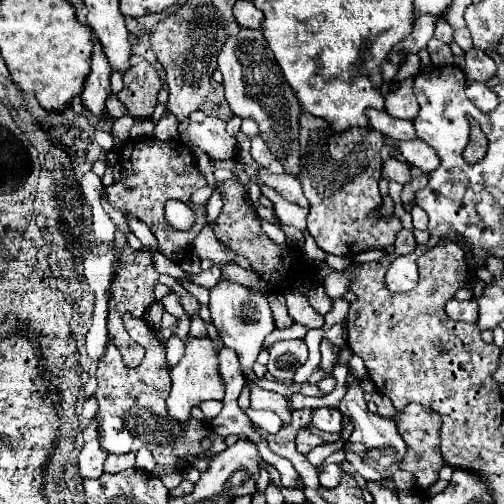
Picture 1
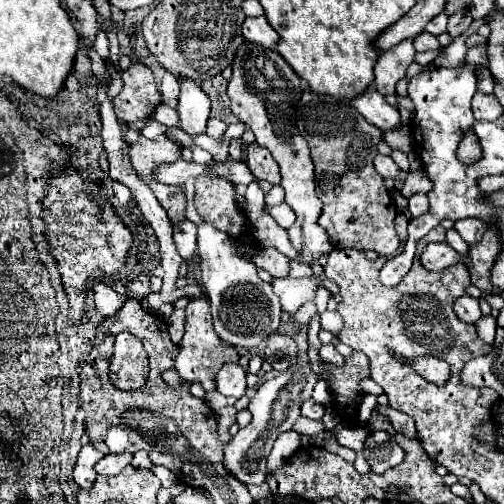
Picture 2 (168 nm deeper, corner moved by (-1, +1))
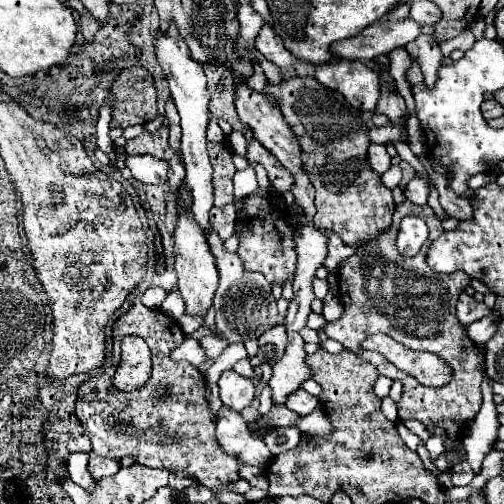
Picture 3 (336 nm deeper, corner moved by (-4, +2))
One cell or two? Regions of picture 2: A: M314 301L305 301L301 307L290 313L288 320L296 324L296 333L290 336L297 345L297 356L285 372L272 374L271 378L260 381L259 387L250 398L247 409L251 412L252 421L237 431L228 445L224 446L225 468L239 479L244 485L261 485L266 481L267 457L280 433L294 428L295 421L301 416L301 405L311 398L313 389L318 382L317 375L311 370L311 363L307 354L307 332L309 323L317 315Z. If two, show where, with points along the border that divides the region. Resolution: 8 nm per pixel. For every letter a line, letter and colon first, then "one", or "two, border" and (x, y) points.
A: one

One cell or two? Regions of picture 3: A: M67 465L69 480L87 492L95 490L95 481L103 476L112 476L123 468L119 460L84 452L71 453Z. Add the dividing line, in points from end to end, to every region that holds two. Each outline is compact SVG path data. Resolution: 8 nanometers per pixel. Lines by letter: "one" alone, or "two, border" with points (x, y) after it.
A: two, border (91, 454), (88, 458), (87, 469), (95, 480)

